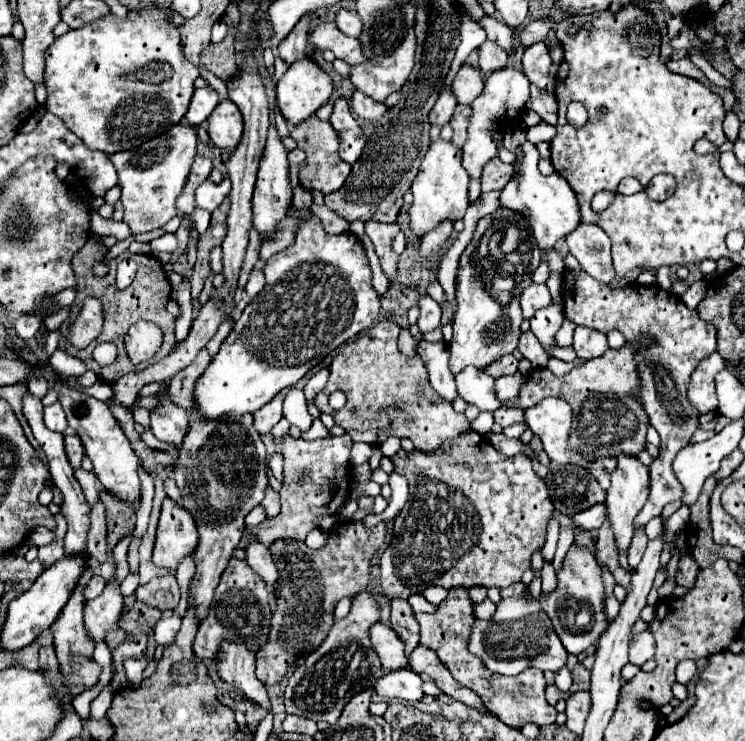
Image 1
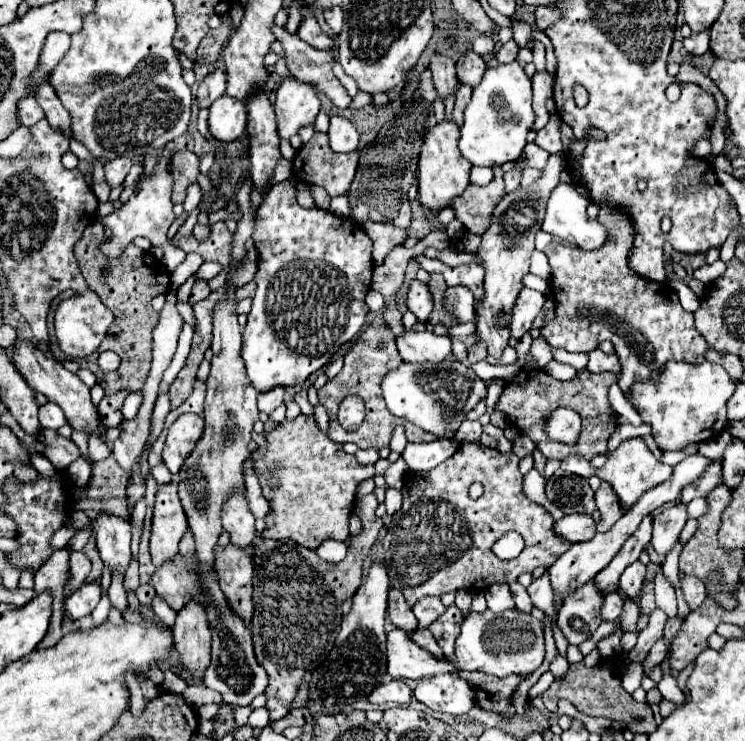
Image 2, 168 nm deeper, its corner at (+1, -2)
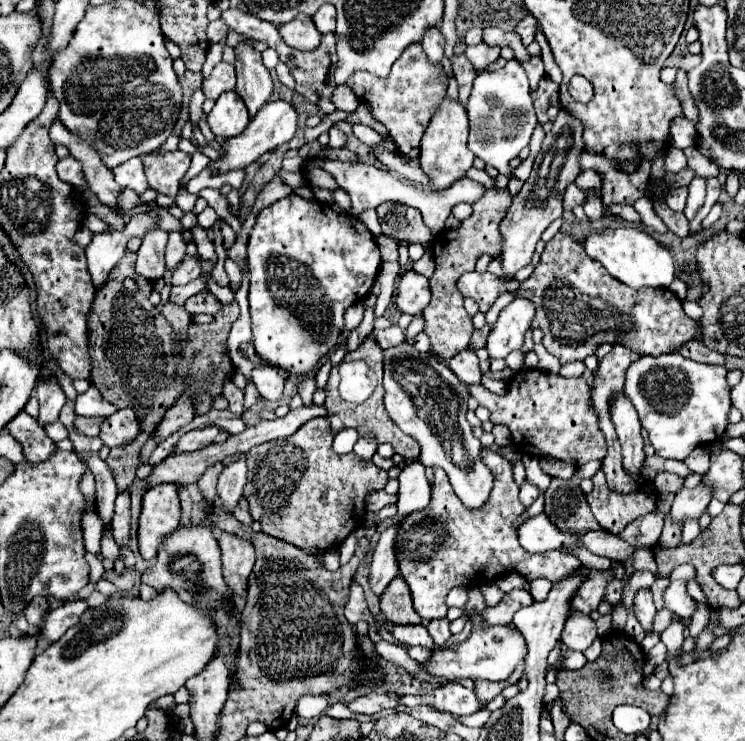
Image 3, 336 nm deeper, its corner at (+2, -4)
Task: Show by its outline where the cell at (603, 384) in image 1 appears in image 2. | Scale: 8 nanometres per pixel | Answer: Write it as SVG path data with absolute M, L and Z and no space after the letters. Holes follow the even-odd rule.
M535 368L535 370L519 370L519 374L513 378L513 382L505 384L503 394L499 398L499 402L495 404L495 410L501 410L507 414L507 418L511 420L511 424L525 436L529 436L533 440L537 449L547 459L563 460L569 454L583 454L585 458L593 458L597 454L605 454L607 452L607 442L611 438L611 434L615 432L617 422L613 422L613 418L617 418L615 410L611 408L609 402L609 388L611 384L619 382L619 374L609 374L609 372L601 372L601 374L591 374L587 370L579 372L573 380L569 382L561 382L551 378L545 370ZM555 406L565 406L575 410L581 420L583 420L583 430L581 436L574 446L568 446L556 440L551 440L544 429L545 418L553 411Z

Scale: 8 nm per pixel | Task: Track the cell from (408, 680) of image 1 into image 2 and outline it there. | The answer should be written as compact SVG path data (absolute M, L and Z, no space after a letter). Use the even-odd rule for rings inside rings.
M393 680L389 684L381 684L369 694L371 704L387 704L387 702L407 704L407 702L411 702L411 698L413 698L413 692L411 692L409 684L403 680Z

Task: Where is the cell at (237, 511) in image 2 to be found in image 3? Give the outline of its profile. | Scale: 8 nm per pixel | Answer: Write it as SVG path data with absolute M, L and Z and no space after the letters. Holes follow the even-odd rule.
M246 452L240 454L240 458L228 466L218 476L218 496L220 506L224 510L232 510L238 500L242 498L242 490L246 484Z

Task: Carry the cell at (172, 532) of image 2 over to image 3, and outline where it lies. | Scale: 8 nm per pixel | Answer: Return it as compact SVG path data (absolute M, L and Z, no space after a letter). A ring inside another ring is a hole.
M158 484L142 498L138 520L138 548L144 560L154 560L156 550L166 534L180 524L180 498L176 484Z

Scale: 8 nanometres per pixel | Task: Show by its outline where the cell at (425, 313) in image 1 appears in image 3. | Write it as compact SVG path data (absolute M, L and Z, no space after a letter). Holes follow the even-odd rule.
M406 270L398 278L398 288L396 288L396 306L400 312L420 316L422 310L428 306L430 300L430 288L428 288L428 278L416 274L414 270Z

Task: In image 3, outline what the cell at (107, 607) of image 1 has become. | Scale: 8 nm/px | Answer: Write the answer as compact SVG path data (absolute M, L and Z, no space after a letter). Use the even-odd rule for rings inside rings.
M84 452L80 458L96 478L96 514L102 518L102 522L110 522L114 516L114 500L118 496L112 470L108 470L108 464L98 456L98 452Z

